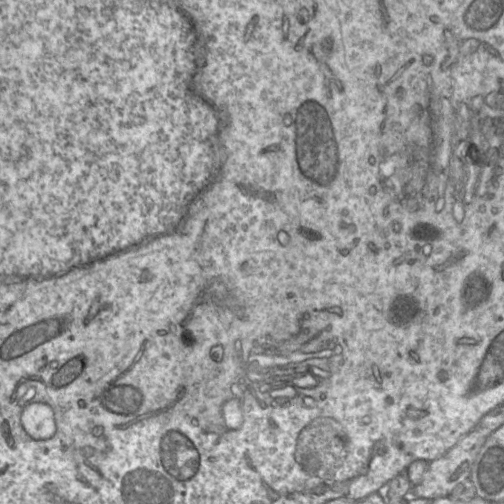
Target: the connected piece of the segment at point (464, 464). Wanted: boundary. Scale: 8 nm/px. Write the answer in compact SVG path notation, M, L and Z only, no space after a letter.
M474 428L444 455L429 462L422 481L412 487L411 495L429 500L450 495L459 483L470 478L473 462L492 432Z

